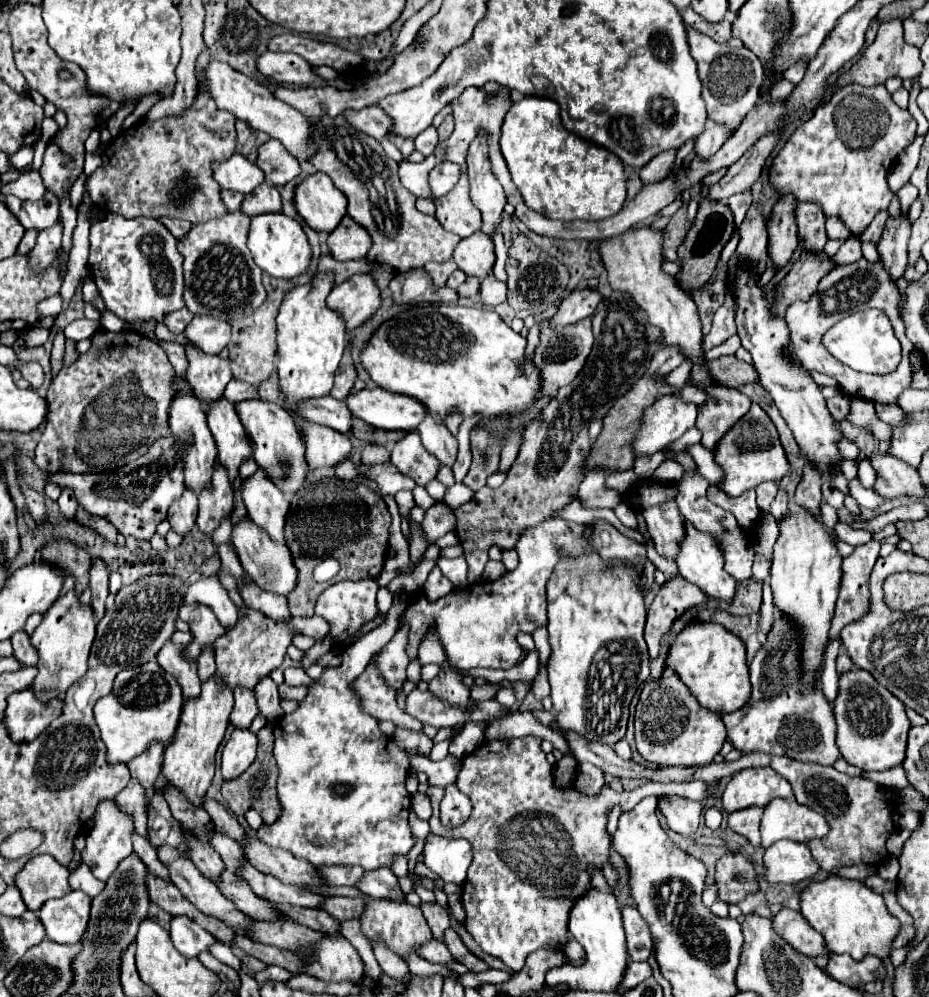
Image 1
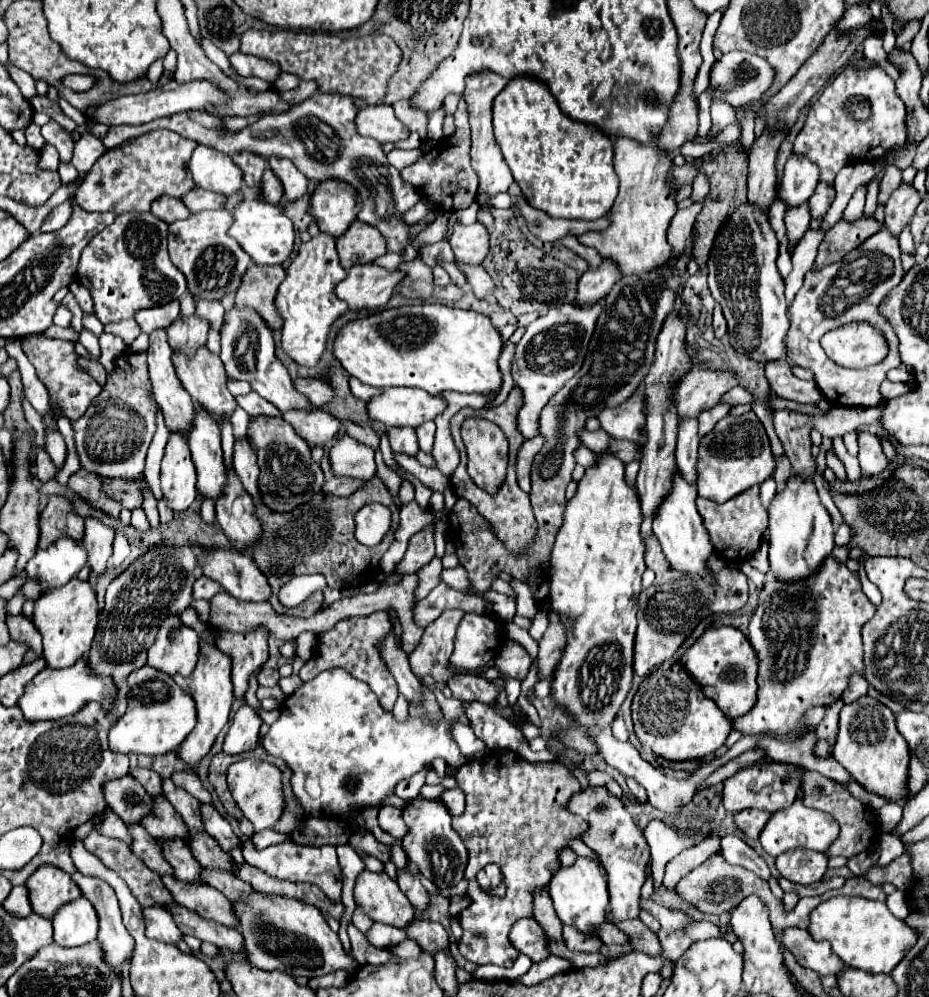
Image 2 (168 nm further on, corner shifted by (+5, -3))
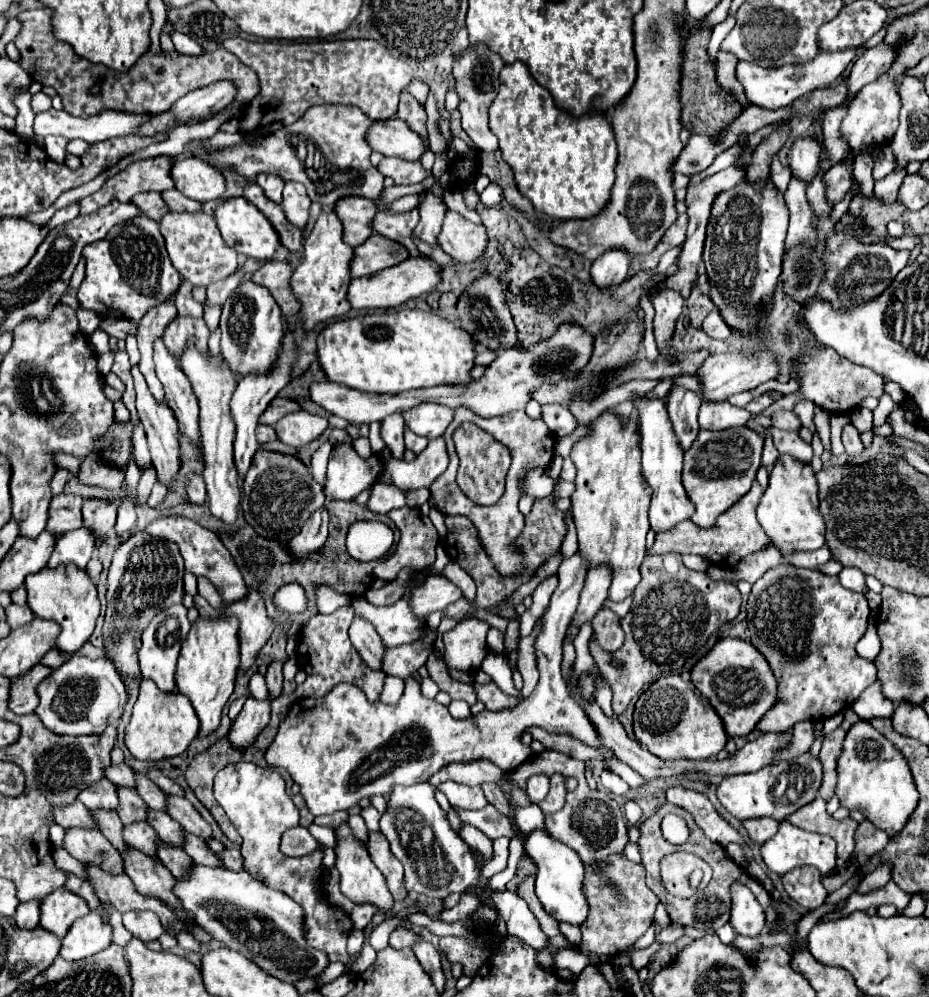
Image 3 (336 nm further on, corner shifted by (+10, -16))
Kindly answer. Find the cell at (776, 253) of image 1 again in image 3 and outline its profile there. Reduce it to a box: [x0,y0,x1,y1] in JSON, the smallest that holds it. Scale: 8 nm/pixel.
[788,136,820,184]

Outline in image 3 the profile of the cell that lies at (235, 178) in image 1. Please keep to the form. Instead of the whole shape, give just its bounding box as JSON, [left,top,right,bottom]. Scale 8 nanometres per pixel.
[172,156,226,202]

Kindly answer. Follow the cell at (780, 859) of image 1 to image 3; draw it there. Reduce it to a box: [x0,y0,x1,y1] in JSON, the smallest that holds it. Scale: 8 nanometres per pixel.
[782,866,826,910]

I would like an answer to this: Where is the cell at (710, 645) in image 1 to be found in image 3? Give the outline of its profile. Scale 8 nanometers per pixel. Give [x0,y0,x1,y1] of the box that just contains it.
[690,640,776,738]

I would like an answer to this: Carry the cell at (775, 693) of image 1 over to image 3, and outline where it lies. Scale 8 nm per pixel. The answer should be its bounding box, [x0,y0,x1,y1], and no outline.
[746,564,876,734]

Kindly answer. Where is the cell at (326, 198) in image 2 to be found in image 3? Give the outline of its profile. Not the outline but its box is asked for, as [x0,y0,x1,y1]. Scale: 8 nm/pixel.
[334,196,376,248]

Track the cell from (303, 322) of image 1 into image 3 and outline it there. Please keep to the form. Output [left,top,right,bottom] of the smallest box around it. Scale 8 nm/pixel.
[290,212,352,332]

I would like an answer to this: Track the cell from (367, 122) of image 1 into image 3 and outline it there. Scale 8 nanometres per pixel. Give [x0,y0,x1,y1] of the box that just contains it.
[366,118,424,160]

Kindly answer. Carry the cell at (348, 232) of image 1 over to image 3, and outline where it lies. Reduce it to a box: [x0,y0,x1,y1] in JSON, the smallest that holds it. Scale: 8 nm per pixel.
[350,234,408,278]

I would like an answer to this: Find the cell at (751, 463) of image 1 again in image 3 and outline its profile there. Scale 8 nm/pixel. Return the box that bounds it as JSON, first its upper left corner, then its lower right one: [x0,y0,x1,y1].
[682,426,762,528]

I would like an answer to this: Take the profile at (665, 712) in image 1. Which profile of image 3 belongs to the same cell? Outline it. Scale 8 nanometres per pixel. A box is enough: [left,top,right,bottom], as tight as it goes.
[634,676,728,760]

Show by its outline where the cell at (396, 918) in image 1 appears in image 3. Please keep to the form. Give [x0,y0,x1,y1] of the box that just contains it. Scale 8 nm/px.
[336,824,394,914]

